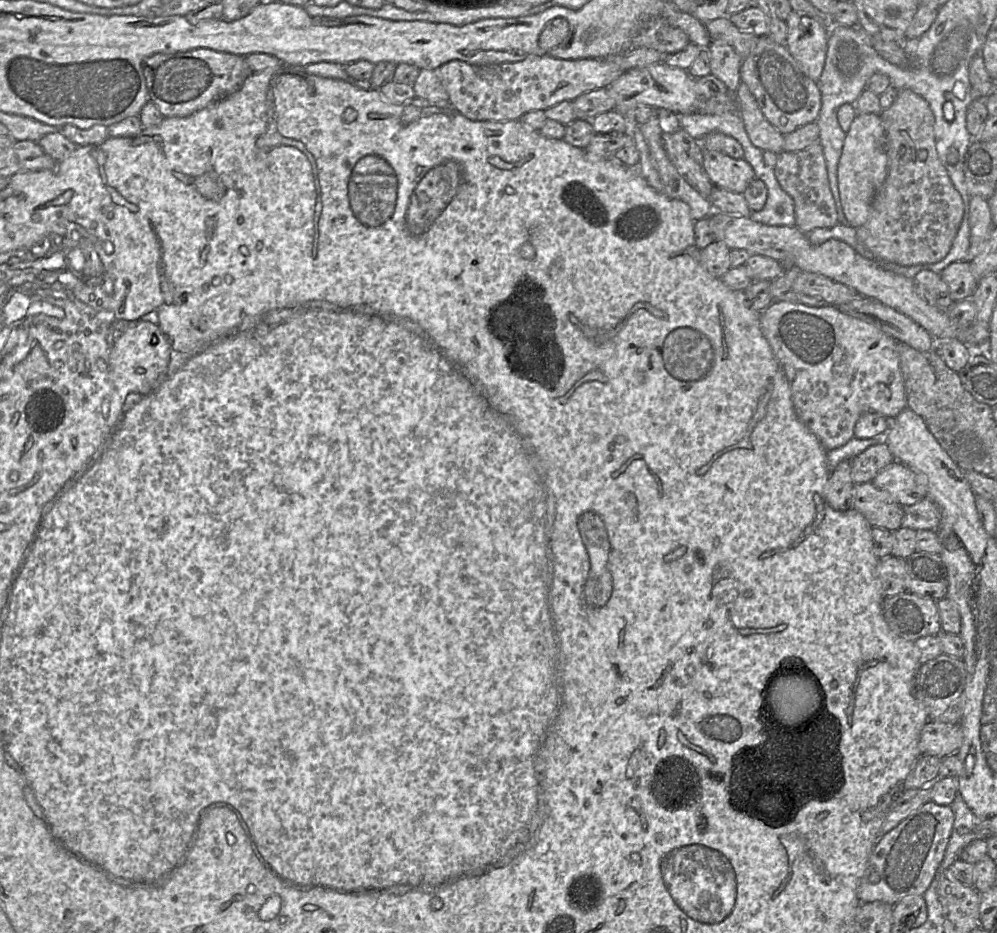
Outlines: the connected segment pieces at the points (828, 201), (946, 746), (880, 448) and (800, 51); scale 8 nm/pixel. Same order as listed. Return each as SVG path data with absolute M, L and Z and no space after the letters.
M820 141L800 151L782 151L777 155L774 170L779 184L794 200L795 226L803 233L807 234L818 228L831 228L839 223Z
M928 720L919 739L921 756L936 756L940 759L954 754L962 744L959 724L947 724Z
M886 443L873 445L851 459L851 478L855 485L872 482L876 475L894 461Z
M794 11L785 22L788 51L801 71L818 82L826 61L830 29L814 18Z

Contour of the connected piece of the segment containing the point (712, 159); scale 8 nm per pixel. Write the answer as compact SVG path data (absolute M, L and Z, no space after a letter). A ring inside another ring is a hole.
M704 150L704 168L715 187L743 193L755 179L752 166L744 159L732 158L717 150Z

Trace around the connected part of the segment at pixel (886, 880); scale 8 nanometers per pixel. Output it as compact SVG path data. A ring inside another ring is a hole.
M929 801L884 834L875 844L865 876L857 888L860 902L880 901L894 906L907 896L923 895L944 858L953 824L950 806Z

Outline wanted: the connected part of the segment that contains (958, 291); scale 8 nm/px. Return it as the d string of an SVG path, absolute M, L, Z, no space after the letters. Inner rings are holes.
M968 260L951 263L941 273L942 280L947 284L954 302L970 299L978 285L970 269Z

